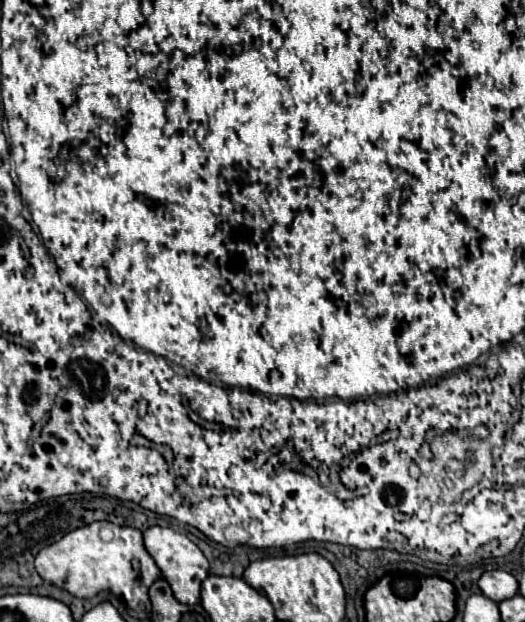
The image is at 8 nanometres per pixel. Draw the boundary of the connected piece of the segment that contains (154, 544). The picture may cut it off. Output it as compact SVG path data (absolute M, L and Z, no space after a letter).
M152 526L144 532L144 546L148 554L154 558L156 566L160 568L162 578L170 582L170 588L174 590L174 598L178 598L178 602L196 604L200 600L200 584L208 576L208 560L200 552L200 548L194 542L190 542L184 534L160 526Z

